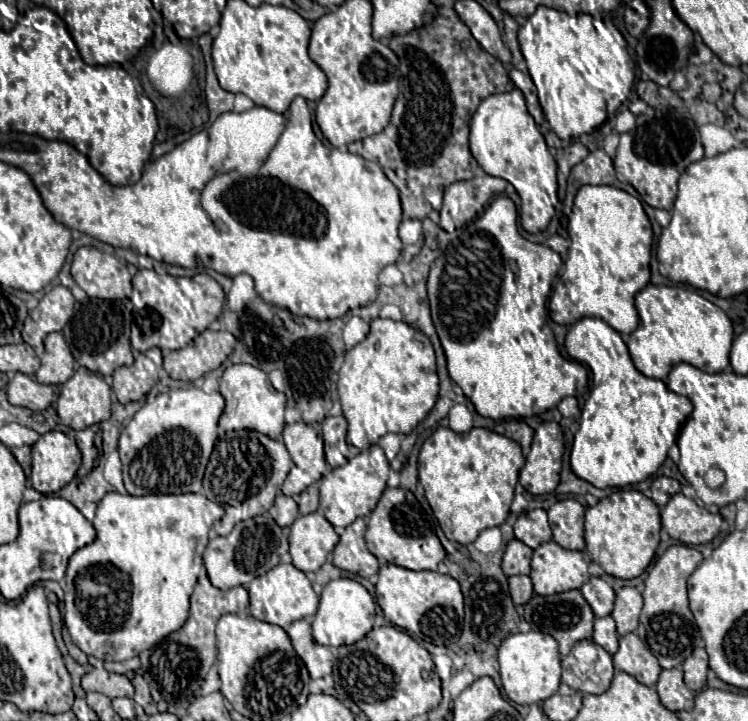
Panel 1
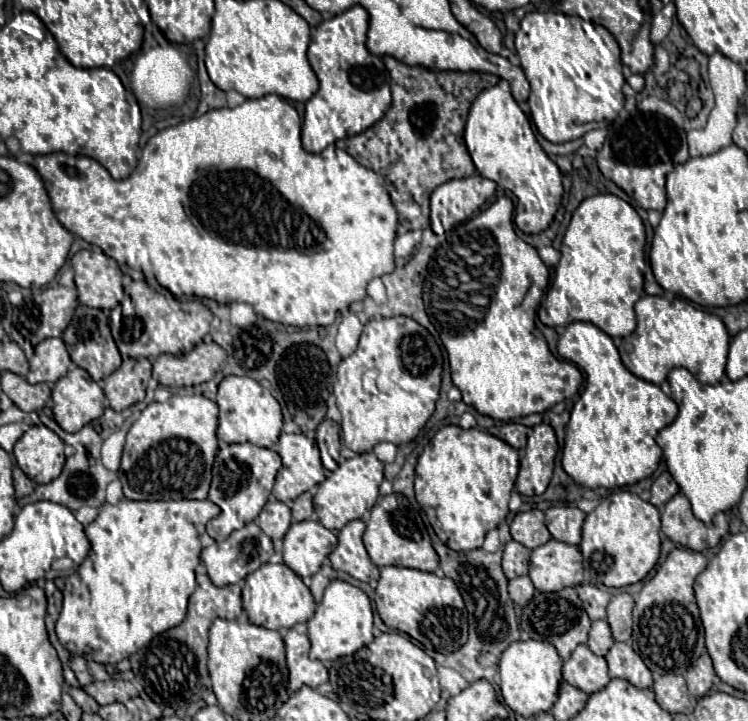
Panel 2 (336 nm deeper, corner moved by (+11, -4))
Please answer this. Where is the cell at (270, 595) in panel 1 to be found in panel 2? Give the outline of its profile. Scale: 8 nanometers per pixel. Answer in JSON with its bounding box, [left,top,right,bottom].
[243,563,315,629]

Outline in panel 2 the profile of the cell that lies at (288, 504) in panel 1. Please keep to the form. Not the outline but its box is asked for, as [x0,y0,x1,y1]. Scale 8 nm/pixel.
[257,499,291,541]

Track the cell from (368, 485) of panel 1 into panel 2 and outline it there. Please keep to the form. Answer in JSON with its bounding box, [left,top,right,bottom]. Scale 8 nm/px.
[313,451,383,531]

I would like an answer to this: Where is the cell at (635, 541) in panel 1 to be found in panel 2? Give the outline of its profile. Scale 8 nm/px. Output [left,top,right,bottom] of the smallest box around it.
[583,491,661,587]

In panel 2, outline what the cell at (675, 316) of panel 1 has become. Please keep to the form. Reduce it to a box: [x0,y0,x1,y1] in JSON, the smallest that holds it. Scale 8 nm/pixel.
[619,295,729,385]

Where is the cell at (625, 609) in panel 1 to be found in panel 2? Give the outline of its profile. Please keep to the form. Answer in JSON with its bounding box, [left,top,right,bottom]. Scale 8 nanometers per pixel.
[607,593,633,641]

